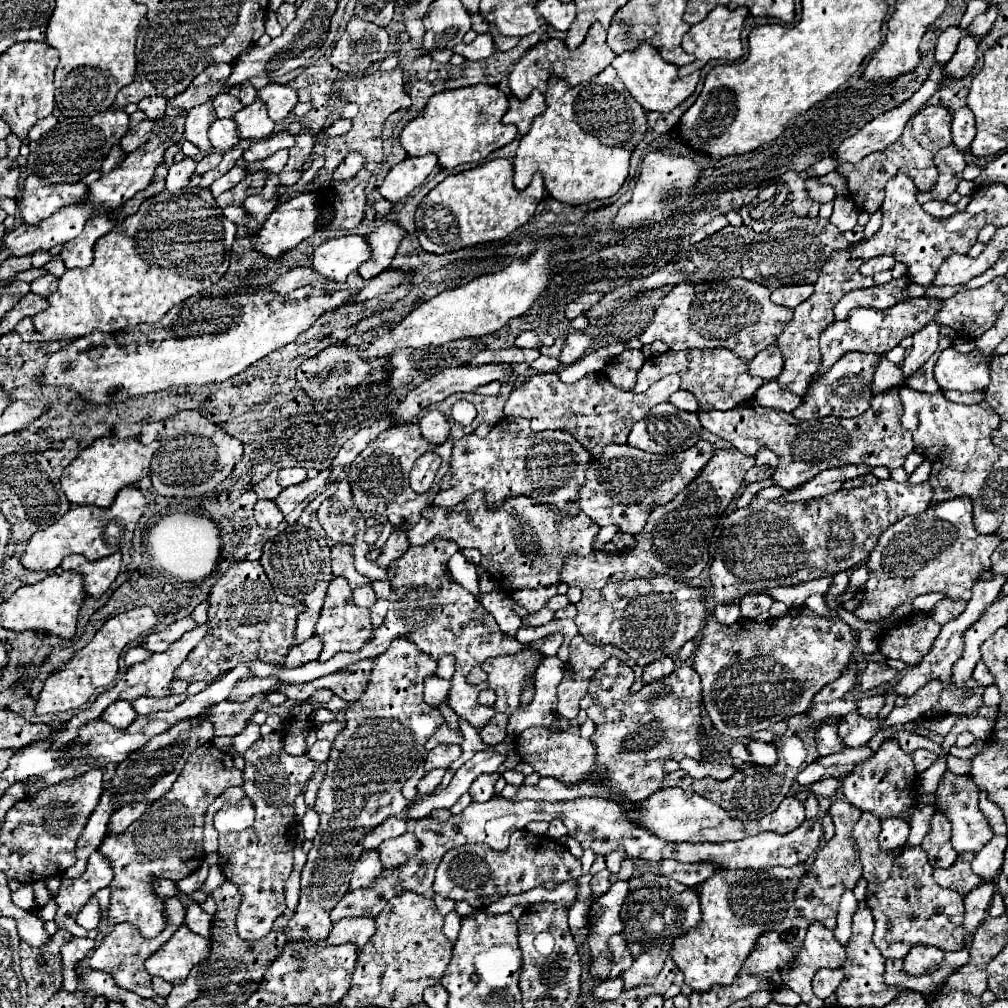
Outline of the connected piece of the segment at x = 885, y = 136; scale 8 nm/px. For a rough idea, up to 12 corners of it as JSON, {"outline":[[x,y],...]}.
{"outline":[[943,68],[905,104],[877,116],[843,140],[837,162],[855,164],[901,136],[905,122],[939,90]]}

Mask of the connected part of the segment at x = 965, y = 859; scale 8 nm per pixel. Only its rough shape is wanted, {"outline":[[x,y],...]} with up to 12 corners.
{"outline":[[963,852],[935,880],[961,896],[977,888],[981,878],[971,870],[973,852]]}

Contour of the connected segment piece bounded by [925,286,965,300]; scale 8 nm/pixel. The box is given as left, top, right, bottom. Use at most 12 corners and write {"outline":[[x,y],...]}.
{"outline":[[931,288],[925,297],[945,300],[965,290],[957,288]]}

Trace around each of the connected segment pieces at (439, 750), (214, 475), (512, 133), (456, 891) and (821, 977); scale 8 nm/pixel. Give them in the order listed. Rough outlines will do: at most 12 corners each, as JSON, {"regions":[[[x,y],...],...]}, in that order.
{"regions":[[[443,744],[427,752],[425,770],[449,768],[461,746]],[[199,410],[143,424],[161,496],[221,484],[243,444]],[[489,84],[445,90],[401,132],[409,156],[479,162],[517,136]],[[529,830],[509,848],[449,850],[435,894],[473,908],[581,878],[581,860]],[[823,968],[813,978],[813,992],[827,1000],[843,982],[843,970]]]}

